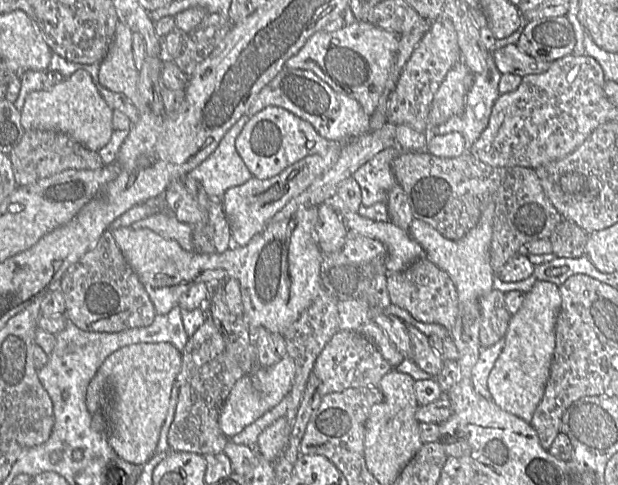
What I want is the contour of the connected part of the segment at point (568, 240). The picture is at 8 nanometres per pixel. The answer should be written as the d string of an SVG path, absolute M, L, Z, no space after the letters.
M563 220L550 235L552 254L557 258L577 258L585 254L589 234L571 221Z

